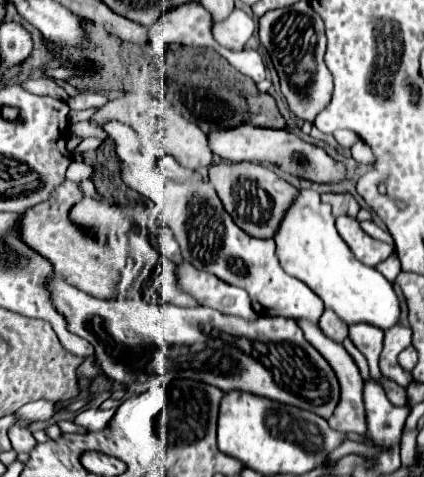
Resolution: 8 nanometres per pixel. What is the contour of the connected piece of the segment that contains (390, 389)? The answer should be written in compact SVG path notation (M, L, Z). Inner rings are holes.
M384 380L382 386L384 386L384 390L386 390L386 394L388 394L388 398L390 398L392 404L406 406L406 388L396 386L392 380Z

